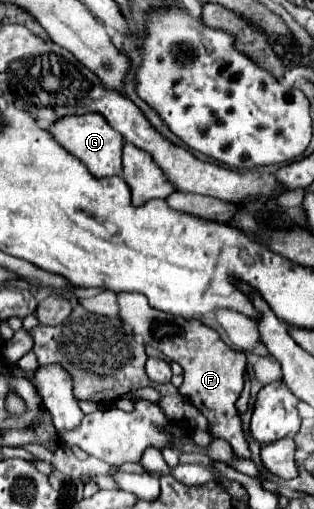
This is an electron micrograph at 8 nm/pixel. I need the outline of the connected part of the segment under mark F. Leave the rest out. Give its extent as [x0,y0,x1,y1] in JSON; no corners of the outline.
[117,294,251,458]

